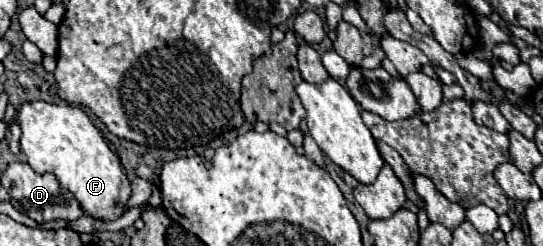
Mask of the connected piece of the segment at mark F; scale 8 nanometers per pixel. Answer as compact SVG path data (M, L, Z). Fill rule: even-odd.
M46 101L24 103L16 121L22 129L20 149L26 155L28 165L40 175L56 175L60 187L78 199L82 211L98 221L114 221L128 211L130 181L118 155L110 149L82 107L54 105Z

